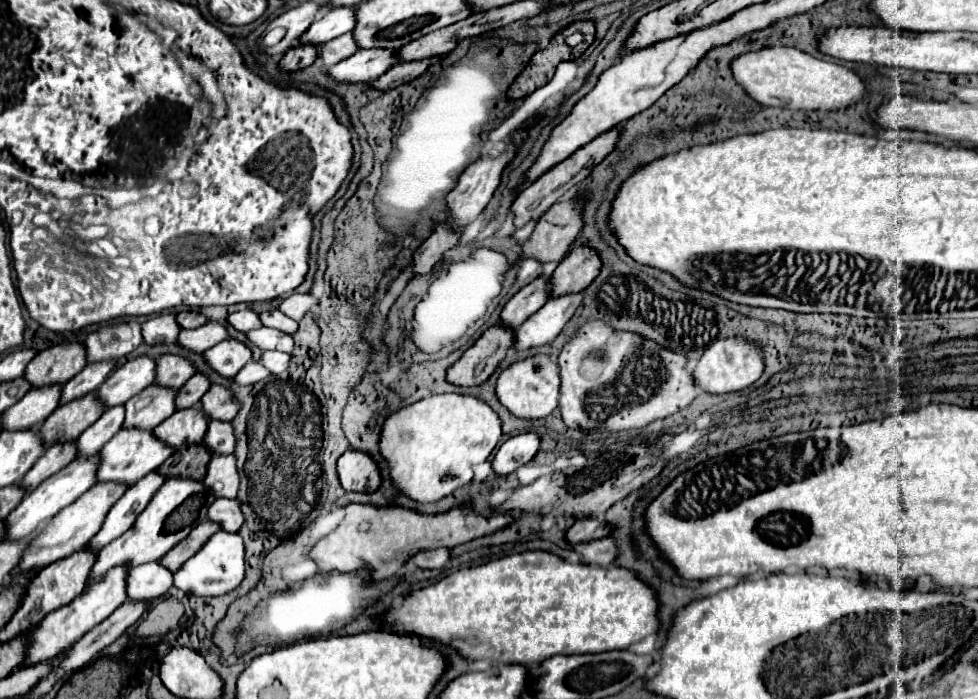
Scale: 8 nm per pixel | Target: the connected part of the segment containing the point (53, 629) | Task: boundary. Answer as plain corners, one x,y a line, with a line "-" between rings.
114,566
112,570
108,570
108,574
104,574
104,578
100,582
96,582
96,586
88,586
82,592
82,596
74,598
70,604
64,604
64,606
52,610
40,622
40,626
34,630
34,634
32,634
32,646
28,648
28,658
26,658
24,666
38,664
42,660
54,658
66,646
72,646
88,630
92,630
96,624
100,624
104,618
108,618
126,600
126,578
128,578
128,574
130,574
128,566

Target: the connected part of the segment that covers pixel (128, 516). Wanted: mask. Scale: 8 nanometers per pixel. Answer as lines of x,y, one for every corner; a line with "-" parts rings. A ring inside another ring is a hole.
152,472
152,474
146,474
134,486
130,486
130,490
112,506
102,530
88,542
88,546
92,550
100,550
108,542
112,542
120,534
124,534
126,530
130,530
132,522
136,522
136,518
144,512
144,506
148,506
148,502
152,500
152,494
156,494
156,490
164,482
166,482
166,478
162,474

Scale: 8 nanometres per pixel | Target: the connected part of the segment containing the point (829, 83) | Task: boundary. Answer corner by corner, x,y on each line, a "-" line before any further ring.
762,48
744,54
732,62
732,72
756,102
790,110
846,110
860,104
868,90
868,84
856,72
796,48

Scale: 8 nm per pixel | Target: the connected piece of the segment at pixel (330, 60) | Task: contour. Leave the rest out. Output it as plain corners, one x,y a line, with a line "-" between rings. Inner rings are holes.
342,34
340,38
334,38
332,42
320,46
318,56
324,60
326,66
334,66
336,62
342,62
344,58
352,56
356,50
356,38
352,38
352,34

